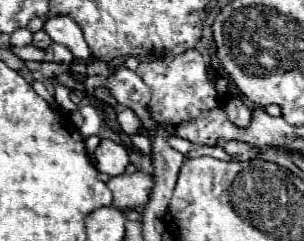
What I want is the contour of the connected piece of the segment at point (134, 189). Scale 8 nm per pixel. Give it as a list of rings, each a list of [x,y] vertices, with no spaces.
[[[134,172],[130,174],[122,174],[122,176],[114,176],[108,182],[108,188],[114,194],[114,206],[116,208],[140,208],[148,204],[150,192],[154,188],[154,178],[148,172]]]

